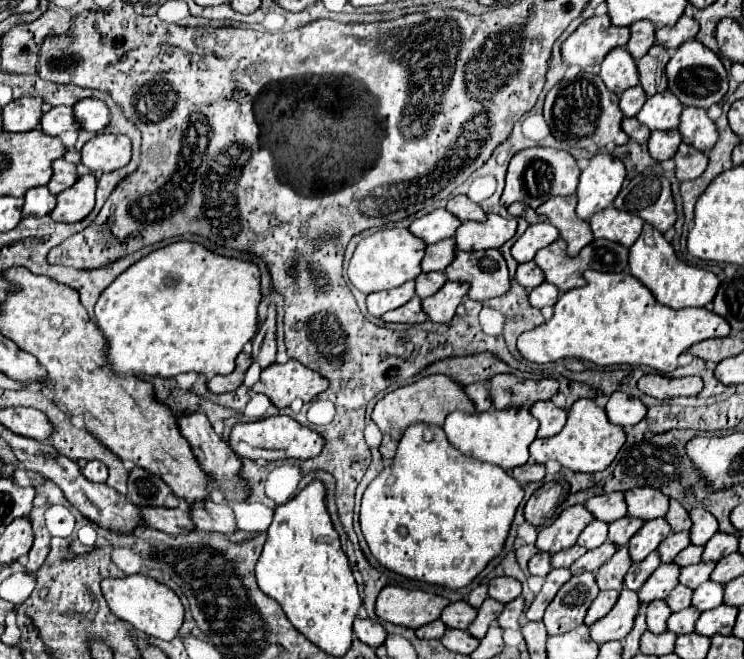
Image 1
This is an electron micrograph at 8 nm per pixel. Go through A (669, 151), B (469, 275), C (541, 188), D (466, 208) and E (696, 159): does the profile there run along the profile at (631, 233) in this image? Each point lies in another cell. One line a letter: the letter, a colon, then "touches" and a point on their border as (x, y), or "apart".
A: apart
B: apart
C: apart
D: apart
E: apart

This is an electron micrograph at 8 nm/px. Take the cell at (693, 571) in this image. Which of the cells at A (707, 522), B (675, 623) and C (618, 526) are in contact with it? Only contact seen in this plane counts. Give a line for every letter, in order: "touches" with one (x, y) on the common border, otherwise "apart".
A: apart
B: apart
C: apart

